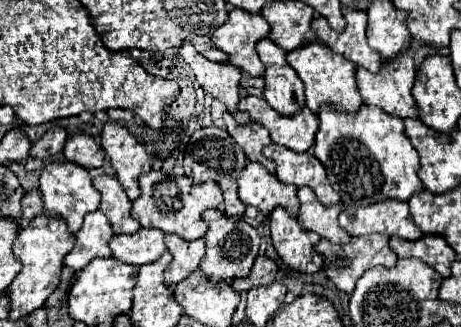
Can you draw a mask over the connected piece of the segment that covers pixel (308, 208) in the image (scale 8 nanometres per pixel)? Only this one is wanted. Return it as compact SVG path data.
M298 187L298 199L302 203L298 221L304 229L314 231L334 243L350 241L350 235L338 225L338 215L346 209L342 203L322 205L310 187Z

